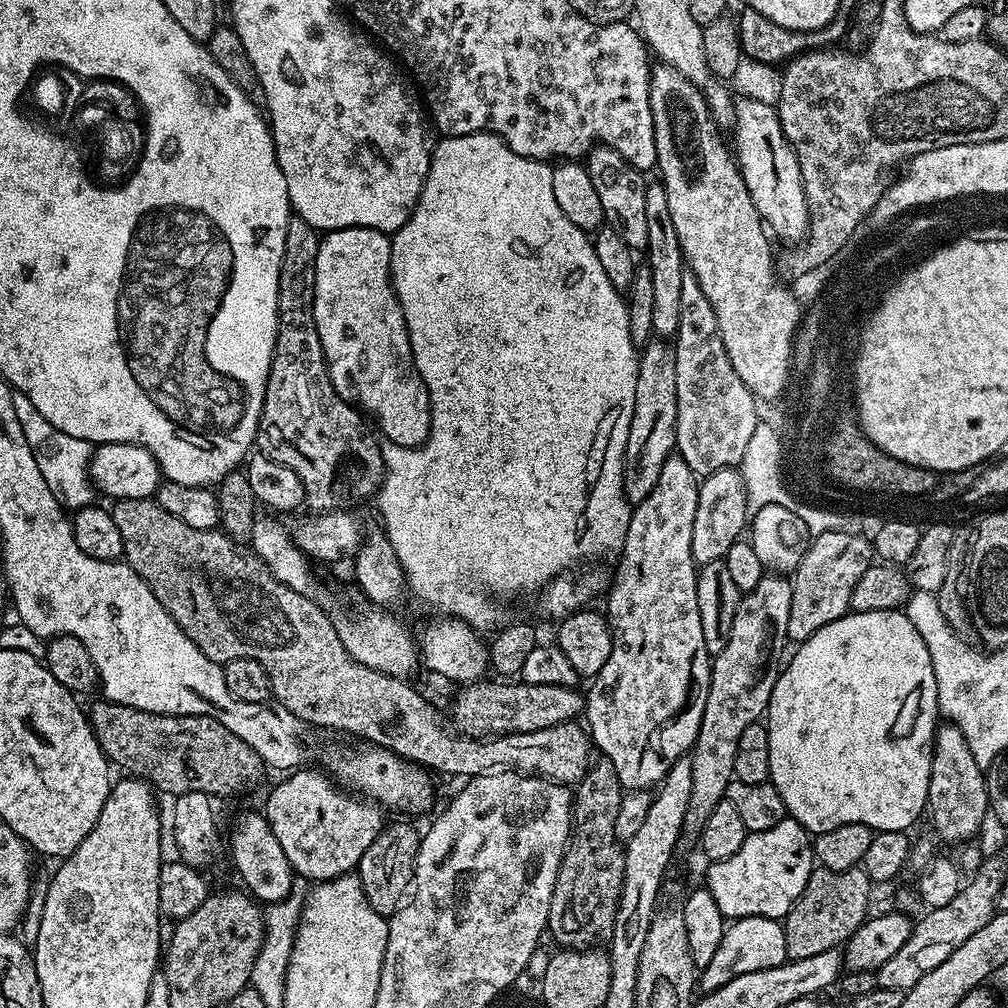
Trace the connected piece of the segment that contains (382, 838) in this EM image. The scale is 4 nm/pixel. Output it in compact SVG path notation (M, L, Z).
M389 823L380 831L378 838L374 838L374 842L370 842L366 854L362 854L358 865L362 890L366 894L366 902L379 916L387 917L395 912L398 902L405 899L414 880L416 851L421 846L422 836L419 831L416 833L408 824Z

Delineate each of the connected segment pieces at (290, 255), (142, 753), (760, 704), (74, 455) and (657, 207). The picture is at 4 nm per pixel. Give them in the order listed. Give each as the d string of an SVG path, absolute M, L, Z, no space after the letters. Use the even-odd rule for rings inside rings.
M295 214L289 215L288 225L286 226L286 246L282 254L282 266L280 267L280 281L278 282L278 330L276 331L276 345L274 346L274 354L272 355L272 369L268 375L266 382L266 398L264 399L264 409L260 415L260 425L256 431L255 447L258 449L259 455L274 458L274 462L282 462L286 466L290 466L294 470L294 474L298 474L298 478L304 484L304 494L306 497L307 507L312 510L328 510L333 507L332 495L335 494L336 475L344 472L344 476L348 480L352 480L352 488L360 496L371 497L373 493L380 487L381 480L384 479L384 459L380 453L381 445L376 444L377 437L374 435L373 429L366 423L365 417L353 405L347 404L346 401L334 390L334 386L330 382L330 374L328 373L328 363L324 360L324 351L322 350L322 342L316 333L316 323L314 322L314 314L312 307L314 306L314 274L316 273L316 255L320 249L321 237L318 235L317 229L310 226L310 222L306 222L301 216Z
M97 698L92 708L87 709L88 720L92 723L94 734L98 738L98 746L103 750L113 765L125 768L125 773L146 777L157 793L165 792L168 798L182 794L201 792L213 798L228 796L235 788L252 786L264 771L263 760L246 742L238 738L238 734L230 734L222 722L209 716L171 716L170 714L154 714L146 710L138 710L134 706L122 706L113 700Z
M787 575L763 576L754 590L741 595L726 647L712 660L706 710L702 710L702 722L690 753L694 787L690 793L690 806L686 806L684 836L692 842L699 841L706 818L710 818L714 806L725 799L728 783L734 779L734 753L738 751L742 730L757 723L768 711L770 694L786 656L784 644L789 643L791 597L792 581Z
M13 391L14 415L18 417L18 423L22 425L22 434L26 434L26 442L34 454L34 462L38 462L38 470L42 470L42 478L46 478L46 486L50 486L50 494L61 506L68 510L87 508L93 503L94 489L92 478L88 474L88 467L92 461L94 446L82 438L70 438L70 434L62 434L26 398L26 394Z
M649 183L646 187L646 263L650 279L654 281L653 333L660 338L675 337L678 330L678 310L682 295L682 274L686 270L684 255L678 242L678 230L674 230L674 218L670 218L670 202L666 198L663 183Z

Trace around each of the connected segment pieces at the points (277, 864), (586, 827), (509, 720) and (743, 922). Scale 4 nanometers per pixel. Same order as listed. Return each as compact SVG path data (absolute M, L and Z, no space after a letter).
M263 811L240 812L232 824L230 836L230 854L232 864L240 875L240 880L253 900L267 906L281 902L293 893L294 873L282 846L278 846L278 838L274 838L272 823L264 817Z
M603 758L597 759L575 785L571 834L559 864L547 915L547 933L559 947L582 950L598 940L605 941L612 933L625 870L623 847L615 834L621 799L622 789L614 766Z
M485 678L474 684L465 684L459 689L452 704L450 724L455 731L477 738L509 736L534 730L546 730L550 726L567 724L583 713L586 700L576 688L566 686L534 686L523 682L497 682Z
M761 916L733 920L725 927L714 958L710 958L710 962L699 973L698 988L701 993L707 994L726 986L726 982L742 974L770 970L774 966L782 966L787 960L786 934L781 921Z

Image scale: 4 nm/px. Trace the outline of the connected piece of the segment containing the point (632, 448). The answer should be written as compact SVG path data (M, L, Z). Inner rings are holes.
M653 338L639 353L638 382L634 390L634 414L630 418L630 434L624 451L624 496L635 506L654 490L662 462L673 455L676 446L676 419L678 418L678 374L676 350L671 343Z

